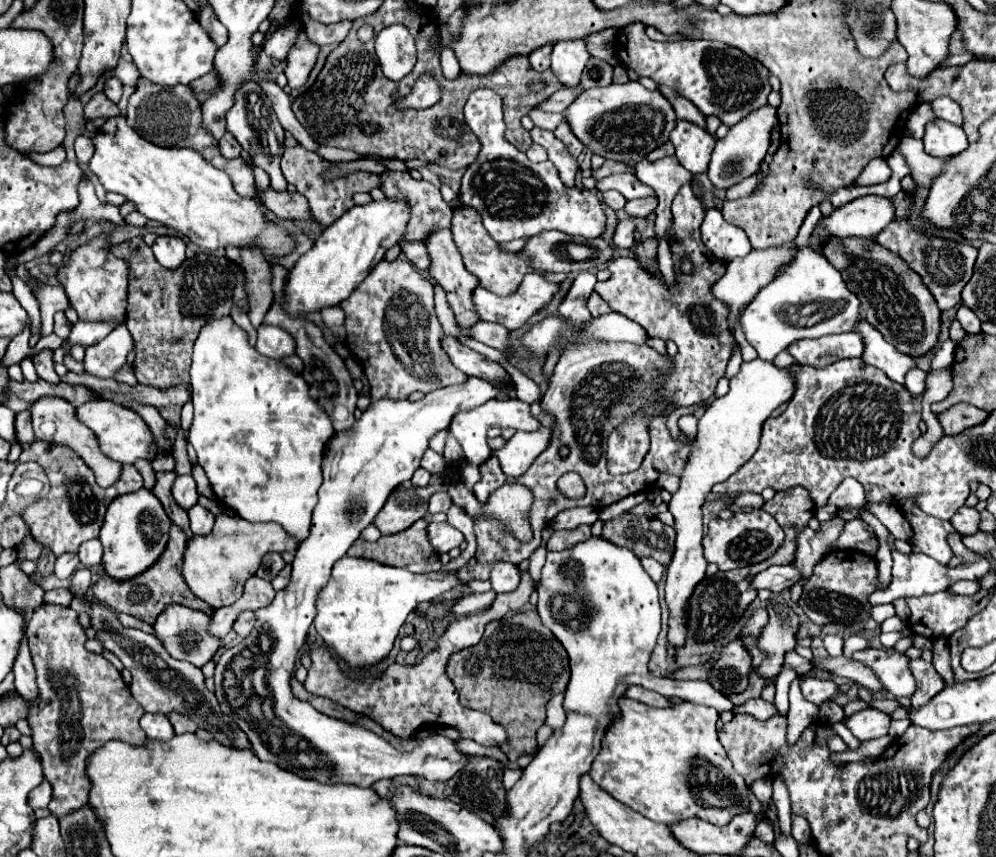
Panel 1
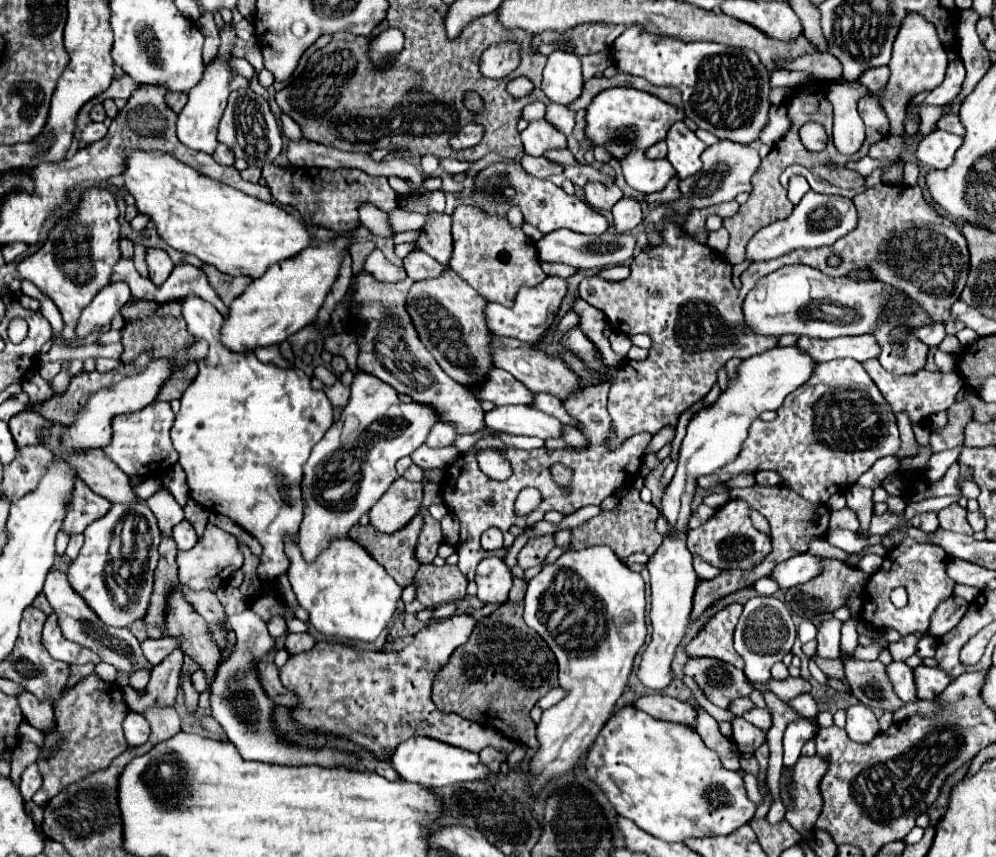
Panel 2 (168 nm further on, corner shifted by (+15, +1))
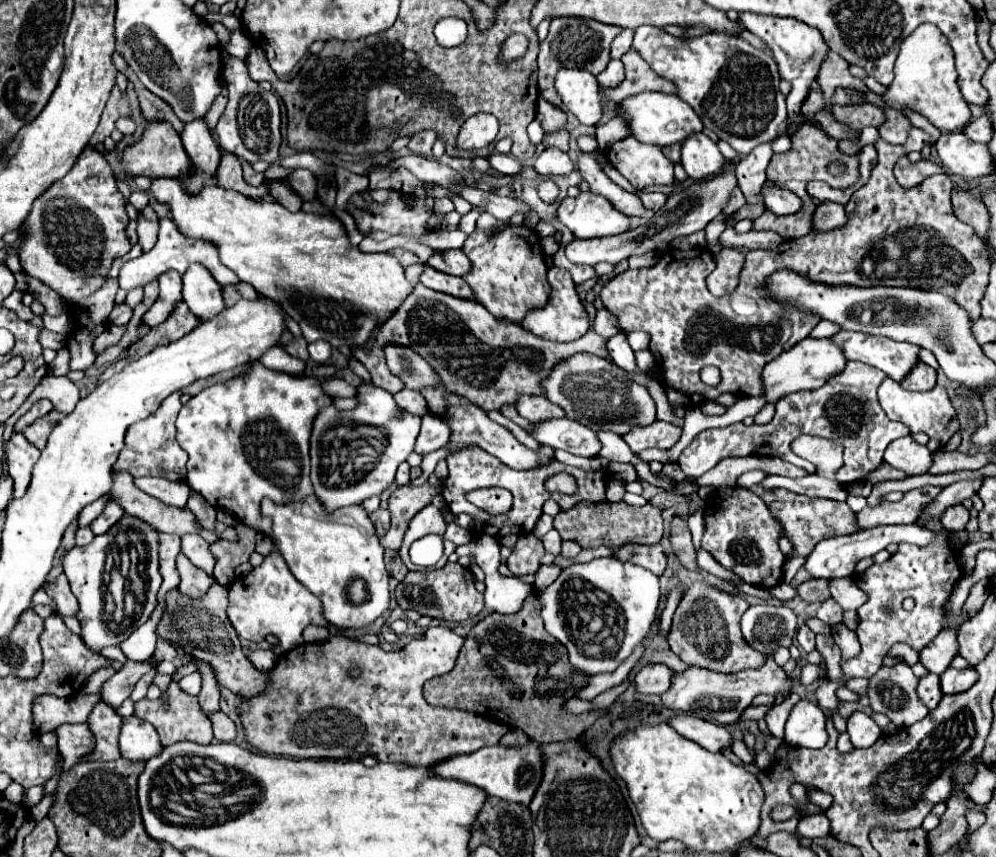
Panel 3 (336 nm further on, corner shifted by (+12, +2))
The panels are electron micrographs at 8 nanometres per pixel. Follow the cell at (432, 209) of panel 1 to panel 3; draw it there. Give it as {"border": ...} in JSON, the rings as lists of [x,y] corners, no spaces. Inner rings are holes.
{"border":[[[444,251],[444,253],[436,253],[430,261],[430,267],[434,267],[436,271],[448,273],[448,275],[456,275],[456,277],[464,277],[466,273],[470,273],[472,263],[470,259],[462,253],[462,251]]]}

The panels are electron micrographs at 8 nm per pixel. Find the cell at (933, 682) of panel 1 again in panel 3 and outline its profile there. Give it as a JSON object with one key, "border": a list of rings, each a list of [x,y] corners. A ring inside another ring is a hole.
{"border":[[[948,667],[942,673],[942,677],[940,677],[942,693],[946,693],[946,695],[954,695],[954,693],[968,691],[976,681],[978,681],[978,671],[974,667],[968,667],[968,669]]]}

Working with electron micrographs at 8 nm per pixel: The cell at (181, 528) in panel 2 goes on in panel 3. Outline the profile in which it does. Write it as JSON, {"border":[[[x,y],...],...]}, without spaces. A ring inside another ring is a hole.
{"border":[[[188,535],[182,537],[182,553],[200,569],[204,569],[208,575],[212,575],[214,557],[210,553],[208,543],[200,535]]]}

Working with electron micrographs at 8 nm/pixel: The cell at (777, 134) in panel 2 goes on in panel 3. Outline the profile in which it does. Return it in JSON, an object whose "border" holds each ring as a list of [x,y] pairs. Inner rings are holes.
{"border":[[[744,13],[744,15],[740,15],[740,23],[768,45],[768,49],[774,55],[774,61],[778,63],[782,79],[792,83],[792,91],[790,91],[786,103],[788,103],[790,123],[796,123],[796,127],[798,127],[802,117],[812,117],[812,113],[816,109],[820,109],[822,95],[820,95],[820,85],[818,85],[818,71],[830,51],[824,37],[820,37],[818,29],[812,29],[810,25],[792,21],[786,17],[764,17],[764,15],[756,15],[756,13],[754,15]]]}

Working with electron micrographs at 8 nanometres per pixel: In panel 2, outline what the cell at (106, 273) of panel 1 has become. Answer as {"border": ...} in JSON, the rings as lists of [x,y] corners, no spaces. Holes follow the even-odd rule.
{"border":[[[91,188],[83,194],[77,212],[71,218],[61,220],[51,232],[39,252],[19,262],[19,274],[31,280],[47,298],[59,308],[65,330],[63,340],[73,340],[73,322],[77,322],[81,310],[95,298],[95,294],[111,284],[113,266],[119,262],[119,210],[109,190]]]}

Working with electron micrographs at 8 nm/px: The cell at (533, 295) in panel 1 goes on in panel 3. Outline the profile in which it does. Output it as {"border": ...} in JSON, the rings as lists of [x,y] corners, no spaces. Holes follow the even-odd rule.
{"border":[[[550,267],[548,269],[548,281],[552,285],[552,297],[548,301],[548,305],[544,309],[536,309],[536,313],[528,313],[528,317],[520,323],[526,331],[548,339],[548,341],[574,341],[580,339],[588,329],[590,329],[590,321],[588,321],[588,313],[586,307],[576,291],[576,283],[572,281],[570,271],[560,269],[560,267]]]}

